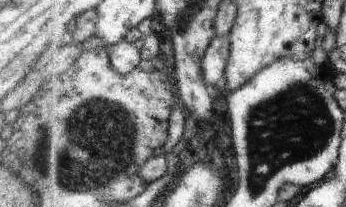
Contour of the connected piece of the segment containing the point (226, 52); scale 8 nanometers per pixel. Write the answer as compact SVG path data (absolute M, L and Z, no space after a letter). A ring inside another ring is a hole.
M228 36L215 38L204 59L206 83L213 88L219 87L219 82L225 80L228 64L232 53L232 40Z

